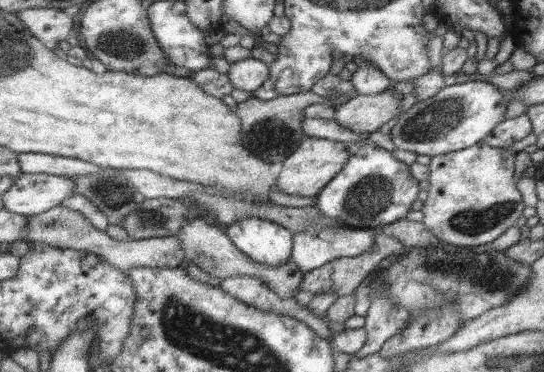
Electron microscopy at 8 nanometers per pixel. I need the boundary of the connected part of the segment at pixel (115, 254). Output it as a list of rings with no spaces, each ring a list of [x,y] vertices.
[[[62,204],[52,207],[37,215],[27,215],[28,242],[48,243],[53,247],[69,248],[93,252],[107,263],[123,270],[126,274],[132,267],[177,267],[186,259],[180,239],[177,236],[150,237],[119,241],[111,238],[106,232],[93,227],[84,215]]]

